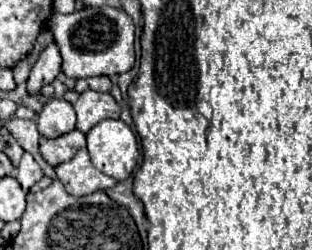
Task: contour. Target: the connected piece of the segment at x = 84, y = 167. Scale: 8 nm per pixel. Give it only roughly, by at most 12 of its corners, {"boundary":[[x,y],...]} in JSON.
{"boundary":[[85,148],[55,172],[71,196],[117,182],[91,164]]}

